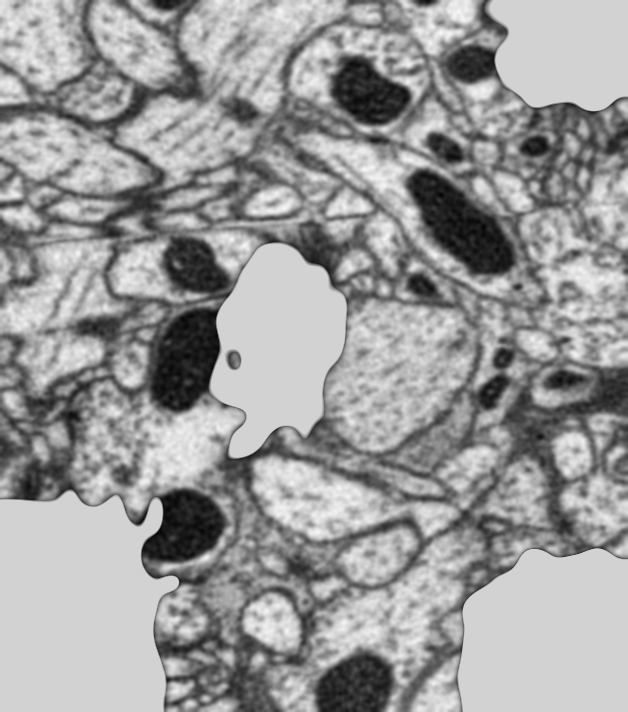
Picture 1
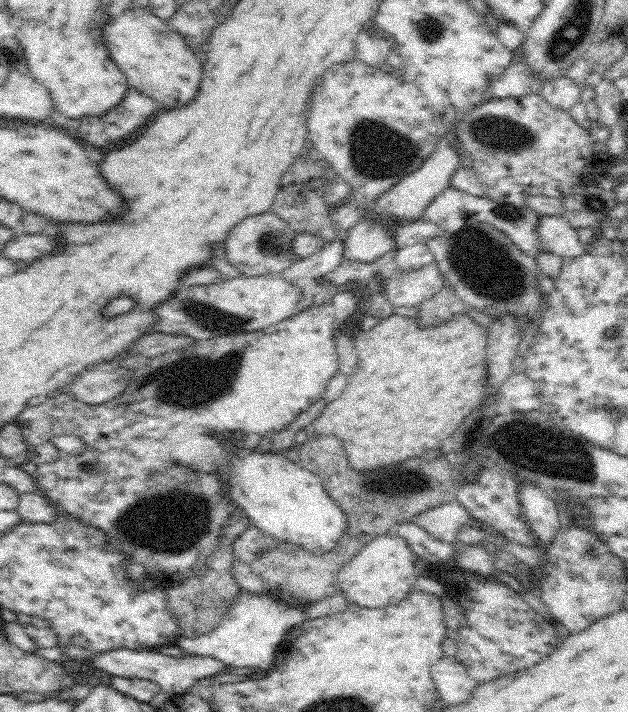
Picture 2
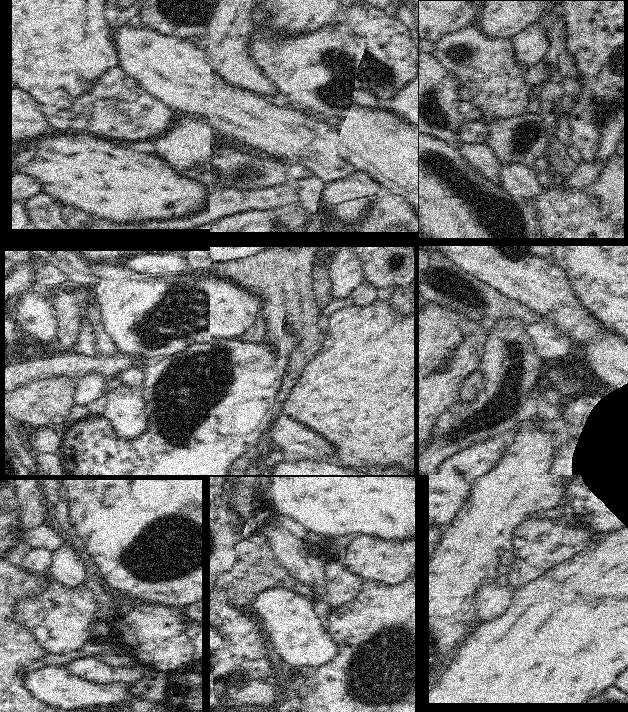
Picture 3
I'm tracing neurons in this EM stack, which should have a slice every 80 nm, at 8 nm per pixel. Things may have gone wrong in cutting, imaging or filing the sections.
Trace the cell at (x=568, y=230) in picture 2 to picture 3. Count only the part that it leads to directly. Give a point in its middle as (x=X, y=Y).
(x=519, y=179)

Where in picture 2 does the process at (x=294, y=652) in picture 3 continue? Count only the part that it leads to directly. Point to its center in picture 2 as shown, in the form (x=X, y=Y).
(x=253, y=627)

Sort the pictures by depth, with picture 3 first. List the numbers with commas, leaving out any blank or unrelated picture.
3, 1, 2

